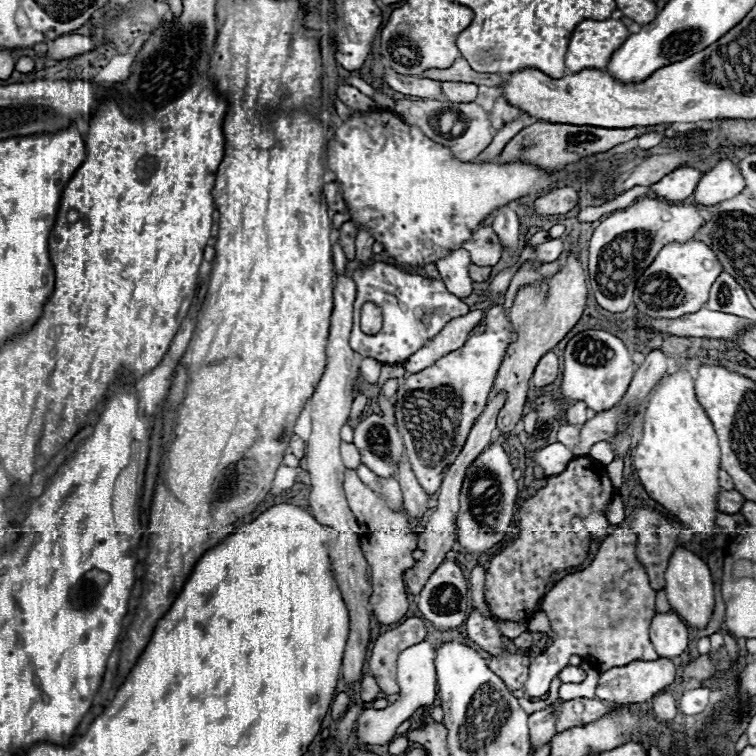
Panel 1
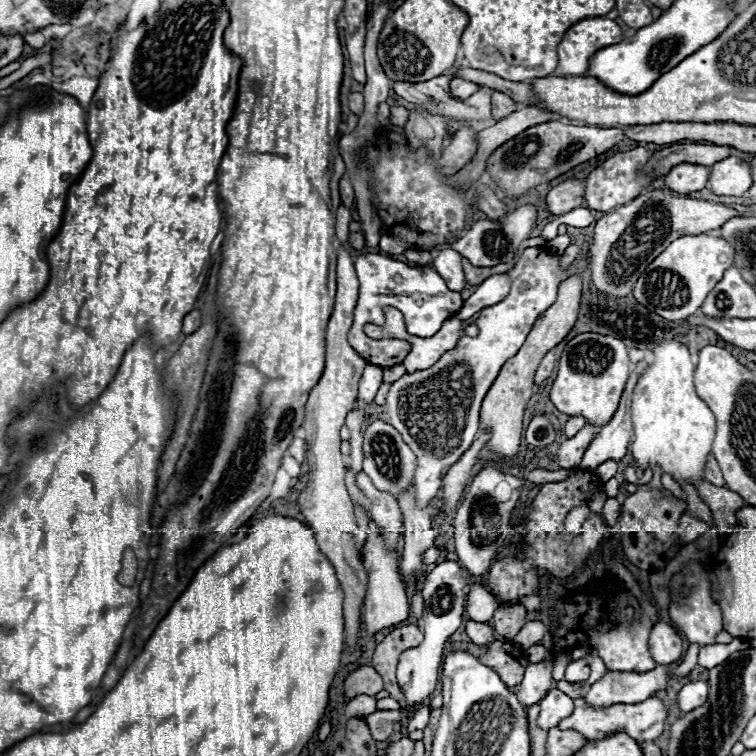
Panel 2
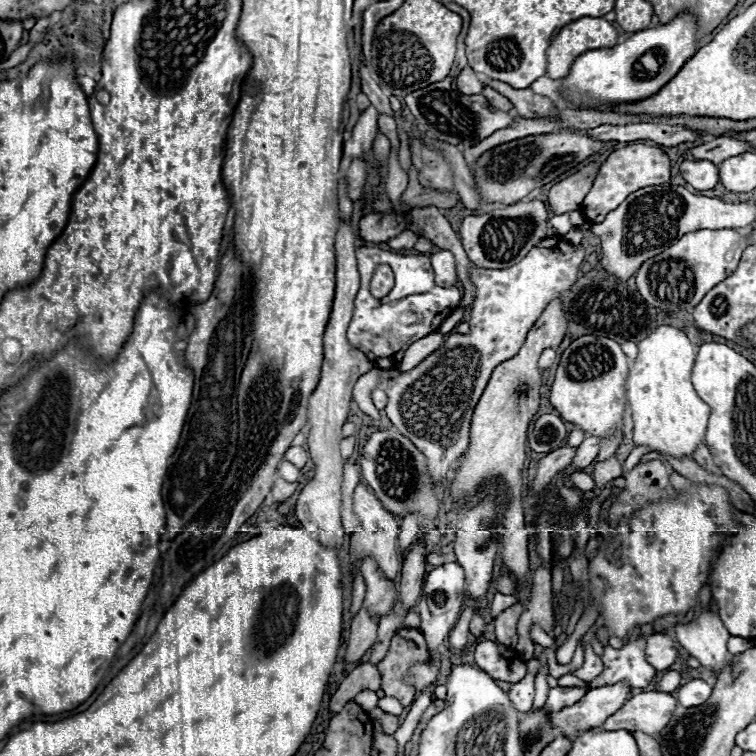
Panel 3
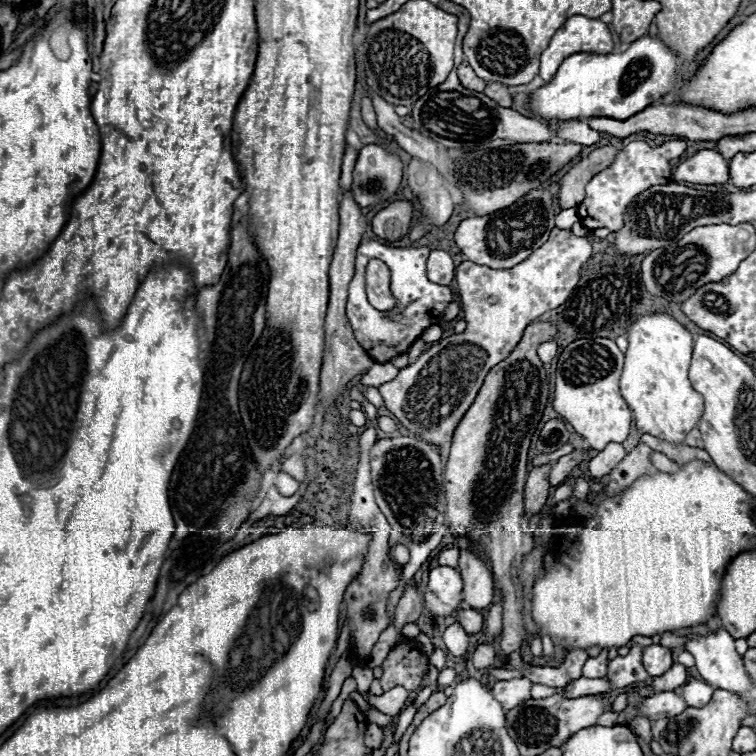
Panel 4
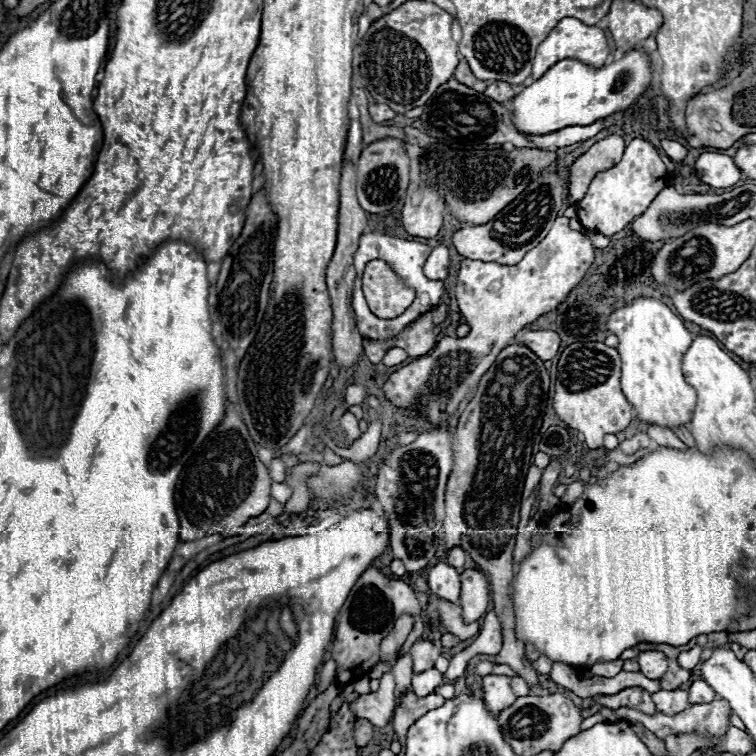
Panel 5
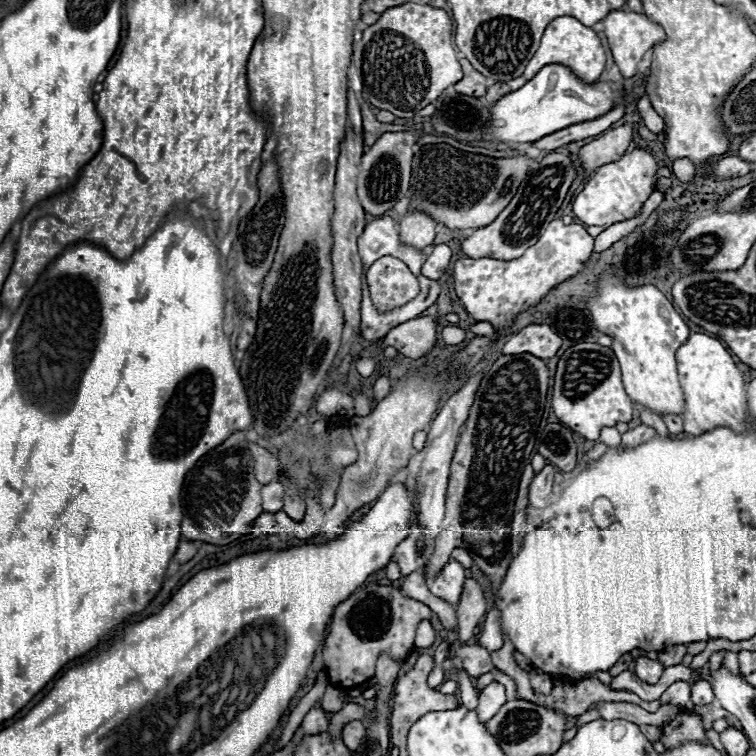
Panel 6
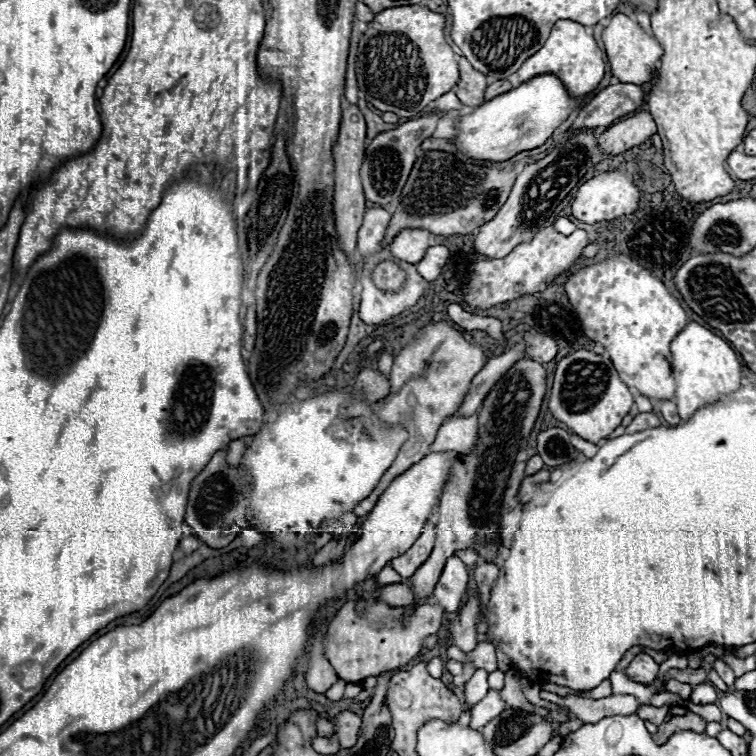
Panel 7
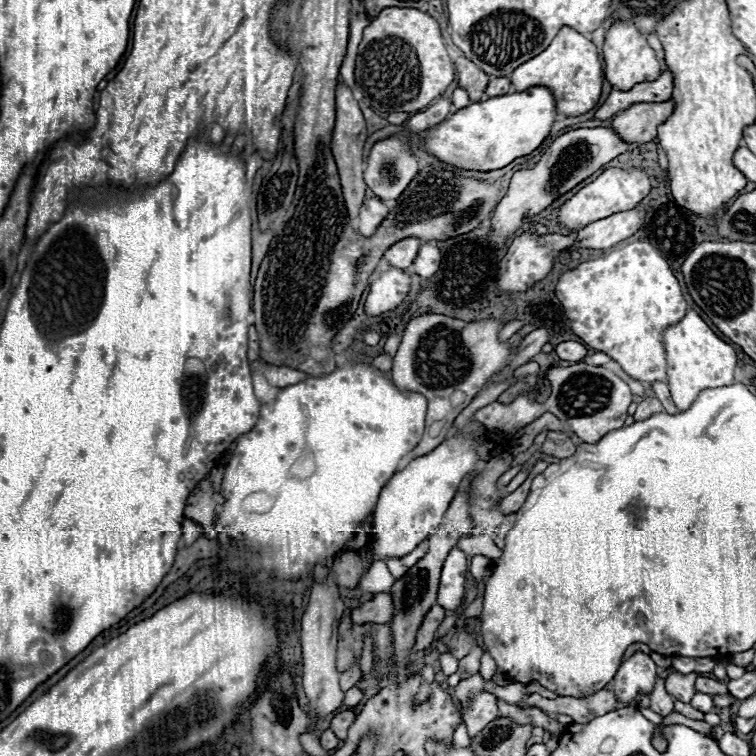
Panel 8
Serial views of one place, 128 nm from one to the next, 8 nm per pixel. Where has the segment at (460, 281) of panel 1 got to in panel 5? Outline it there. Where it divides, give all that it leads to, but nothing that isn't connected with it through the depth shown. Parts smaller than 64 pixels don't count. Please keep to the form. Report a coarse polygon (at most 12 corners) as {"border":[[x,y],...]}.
{"border":[[436,246],[424,264],[430,280],[446,280],[448,248]]}

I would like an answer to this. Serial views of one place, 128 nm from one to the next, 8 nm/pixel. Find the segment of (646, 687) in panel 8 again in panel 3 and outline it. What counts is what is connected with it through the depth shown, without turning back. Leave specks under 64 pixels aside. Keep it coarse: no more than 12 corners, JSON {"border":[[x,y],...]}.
{"border":[[652,634],[646,660],[656,670],[674,664],[678,650],[668,634]]}

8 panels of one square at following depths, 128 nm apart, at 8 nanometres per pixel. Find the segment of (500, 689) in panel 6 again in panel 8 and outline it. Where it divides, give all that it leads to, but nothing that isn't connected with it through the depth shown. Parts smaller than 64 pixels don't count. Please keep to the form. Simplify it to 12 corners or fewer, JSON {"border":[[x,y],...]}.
{"border":[[488,692],[458,706],[470,738],[500,716],[496,698]]}

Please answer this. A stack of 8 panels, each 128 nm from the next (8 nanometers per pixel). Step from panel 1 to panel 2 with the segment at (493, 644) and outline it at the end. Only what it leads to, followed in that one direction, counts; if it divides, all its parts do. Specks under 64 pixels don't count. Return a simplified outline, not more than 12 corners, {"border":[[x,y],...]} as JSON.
{"border":[[468,622],[466,634],[478,646],[492,642],[492,628]]}

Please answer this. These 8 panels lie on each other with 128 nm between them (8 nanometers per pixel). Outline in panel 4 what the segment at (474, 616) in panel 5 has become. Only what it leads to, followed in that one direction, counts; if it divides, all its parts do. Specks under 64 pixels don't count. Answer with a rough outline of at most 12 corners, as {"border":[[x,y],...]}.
{"border":[[462,550],[458,568],[464,602],[490,606],[492,574],[474,552]]}

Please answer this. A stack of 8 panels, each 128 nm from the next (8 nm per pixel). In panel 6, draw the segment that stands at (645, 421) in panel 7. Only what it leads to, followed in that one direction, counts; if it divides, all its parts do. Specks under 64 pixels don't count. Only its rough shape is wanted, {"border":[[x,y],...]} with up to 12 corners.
{"border":[[636,426],[622,434],[622,442],[636,446],[656,436],[650,426]]}

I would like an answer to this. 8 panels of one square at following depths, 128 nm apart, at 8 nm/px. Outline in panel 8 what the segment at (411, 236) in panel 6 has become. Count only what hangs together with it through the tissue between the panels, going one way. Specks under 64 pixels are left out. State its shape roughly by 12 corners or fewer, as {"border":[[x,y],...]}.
{"border":[[404,238],[384,252],[390,266],[406,270],[420,240]]}

